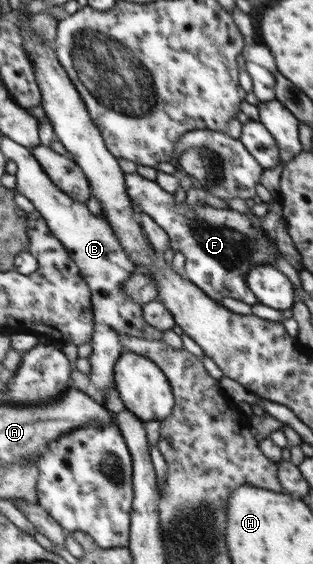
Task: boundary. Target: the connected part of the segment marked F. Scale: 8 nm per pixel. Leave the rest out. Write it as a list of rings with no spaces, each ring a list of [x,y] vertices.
[[[137,172],[124,173],[124,187],[132,203],[140,206],[167,232],[170,248],[184,254],[182,273],[186,279],[217,302],[222,298],[234,298],[250,306],[258,303],[246,284],[248,271],[258,264],[274,264],[276,258],[282,256],[276,240],[262,228],[262,219],[249,218],[230,207],[217,209],[209,204],[189,206],[187,202],[177,203],[174,195],[168,195],[155,181]]]

